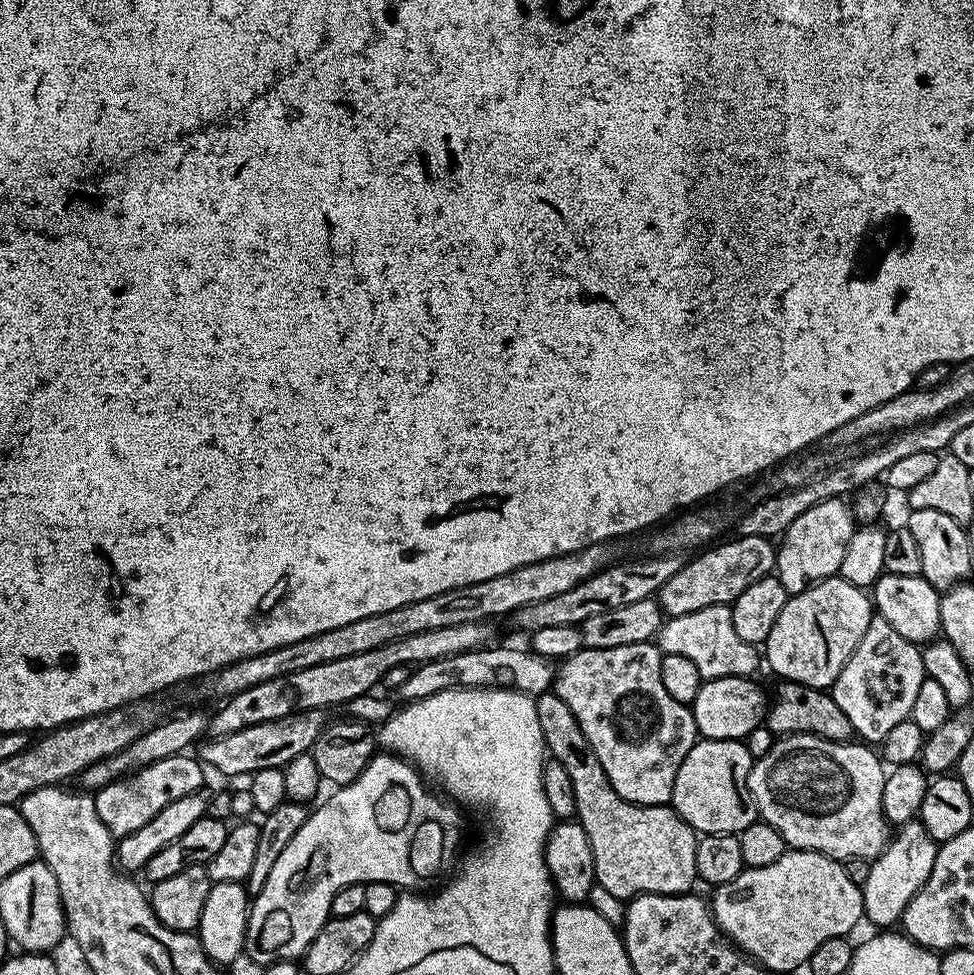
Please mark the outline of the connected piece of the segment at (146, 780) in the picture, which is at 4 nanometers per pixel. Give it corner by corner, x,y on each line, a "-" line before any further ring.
192,754
162,758
162,762
154,762
150,766
137,768
136,771
123,776
121,780
110,782
105,788
95,793
98,818
104,823
106,830
112,832
113,837
134,834
142,830
142,826
146,826
146,822
150,822
154,814
166,810
166,806
170,806
172,802
178,802
180,798
186,798
188,794
201,791
205,787
203,771
205,772
205,769
201,761

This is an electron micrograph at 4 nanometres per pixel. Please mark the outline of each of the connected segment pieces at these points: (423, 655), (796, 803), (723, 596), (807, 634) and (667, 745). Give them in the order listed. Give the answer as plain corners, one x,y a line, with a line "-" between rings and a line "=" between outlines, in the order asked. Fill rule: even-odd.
462,622
462,626
445,626
439,630
425,630
422,634
410,634
410,638
398,638
378,646
378,650
366,650
362,654
353,654
350,658
338,658
335,662
322,662
322,666
310,666
307,670
298,670
294,674
282,674
282,678
270,678
270,682
258,682
242,694
234,694
223,701
222,706
210,720
210,732
213,737
226,734
238,734
246,726
258,726
262,722
274,722
274,718
286,718
306,710
333,710
347,706
354,698
367,696
375,684
383,681
386,670
394,670
407,664
415,666
434,662
438,658
450,658
456,654
466,654
472,650
489,647
493,643
491,623
=
806,734
779,737
766,754
755,757
748,775
748,789
759,819
772,826
789,849
820,852
841,862
850,858
875,860
888,847
890,825
882,810
886,768
881,757
868,748
871,747
860,742
832,741
=
737,535
736,540
728,540
725,544
713,543
703,550
697,551
693,558
685,559
682,570
673,574
666,584
660,588
658,599
660,609
665,617
671,618
682,614
694,614
694,610
706,610
706,606
726,604
731,606
758,578
773,575
776,566
777,545
766,538
=
839,578
820,580
804,592
789,595
786,606
782,606
782,614
778,614
778,622
774,622
774,630
768,635
766,664
777,672
780,680
793,680
807,688
831,689
838,674
842,674
842,666
846,666
850,654
854,654
858,642
862,642
873,615
874,604
865,589
850,586
850,582
=
655,643
634,646
614,646
610,650
581,647
563,661
554,672
554,691
570,706
570,714
578,718
586,742
594,750
610,786
623,800
632,804
671,805
674,778
678,766
690,754
698,733
692,709
682,702
674,702
662,686
661,651

